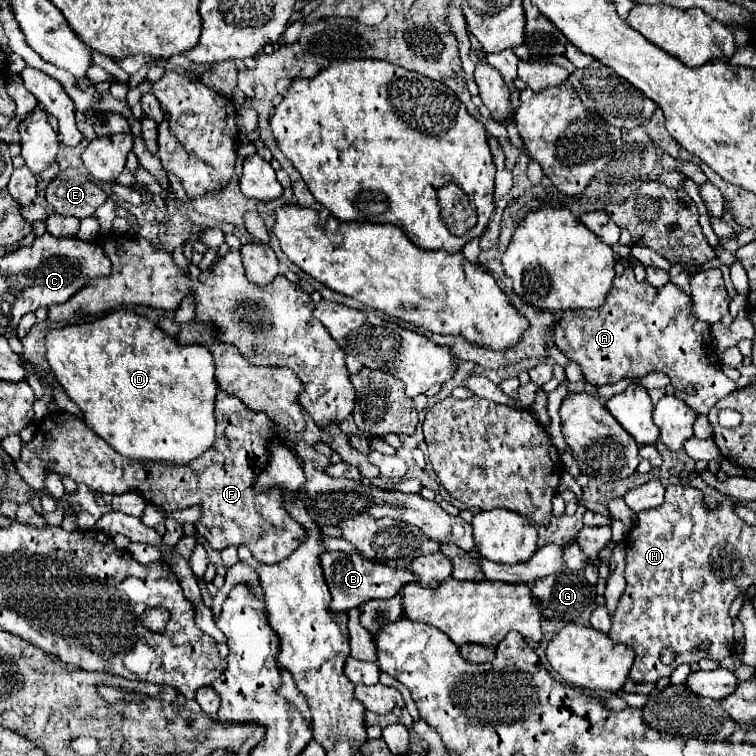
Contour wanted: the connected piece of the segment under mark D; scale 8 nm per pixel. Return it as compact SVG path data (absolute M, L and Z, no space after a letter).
M130 308L112 312L94 322L50 330L44 344L52 374L70 400L78 404L84 422L116 452L128 458L186 464L214 444L214 398L218 386L214 380L214 360L204 346L182 346L146 316L140 316Z

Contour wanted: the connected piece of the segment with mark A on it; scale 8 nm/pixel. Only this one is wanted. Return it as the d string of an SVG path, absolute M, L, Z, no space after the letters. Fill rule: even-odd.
M626 268L622 276L614 278L614 284L608 292L604 306L586 312L584 310L564 312L560 324L554 328L554 346L568 360L576 362L582 368L584 380L592 386L614 384L622 378L642 378L650 372L664 372L672 380L674 396L684 400L698 414L708 414L718 400L726 398L730 392L736 390L736 382L732 382L720 368L718 356L712 346L710 326L706 322L696 320L690 308L692 308L690 296L686 296L684 290L680 290L672 282L664 284L662 288L654 288L646 280L636 282L632 268ZM688 386L696 388L692 396L686 394Z

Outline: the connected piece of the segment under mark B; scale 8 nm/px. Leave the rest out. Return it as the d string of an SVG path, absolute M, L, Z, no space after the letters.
M324 552L324 556L320 556L320 566L324 570L324 578L326 578L326 584L332 594L332 602L330 602L332 612L348 612L350 608L356 608L356 606L364 604L366 600L374 600L374 598L392 598L394 594L400 592L400 588L404 588L404 584L408 584L412 580L410 570L388 568L388 566L368 560L356 552L352 552L352 554Z

